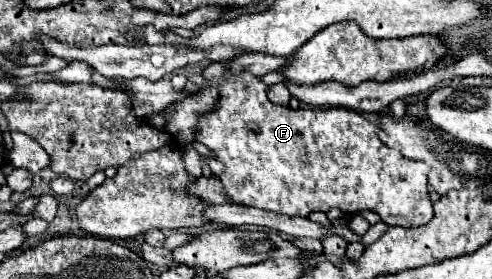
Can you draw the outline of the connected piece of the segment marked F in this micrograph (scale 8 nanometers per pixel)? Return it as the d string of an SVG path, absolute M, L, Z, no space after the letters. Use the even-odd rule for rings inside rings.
M254 75L226 79L226 83L222 83L218 109L198 121L198 135L194 135L194 141L216 151L216 159L226 165L220 181L224 183L228 199L238 205L302 217L308 217L312 211L326 213L332 207L344 213L370 209L378 213L386 225L398 227L418 227L432 219L432 201L428 199L426 189L430 167L422 161L406 159L398 151L386 147L378 139L380 127L376 123L352 109L290 109L274 105L268 101L266 89L262 79ZM250 125L258 125L258 133L252 133Z

